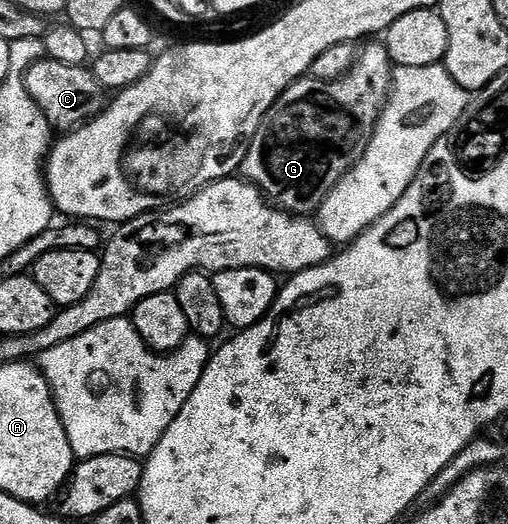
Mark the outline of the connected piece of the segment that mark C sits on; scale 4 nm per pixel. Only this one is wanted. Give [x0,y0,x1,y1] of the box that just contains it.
[23,57,101,133]

